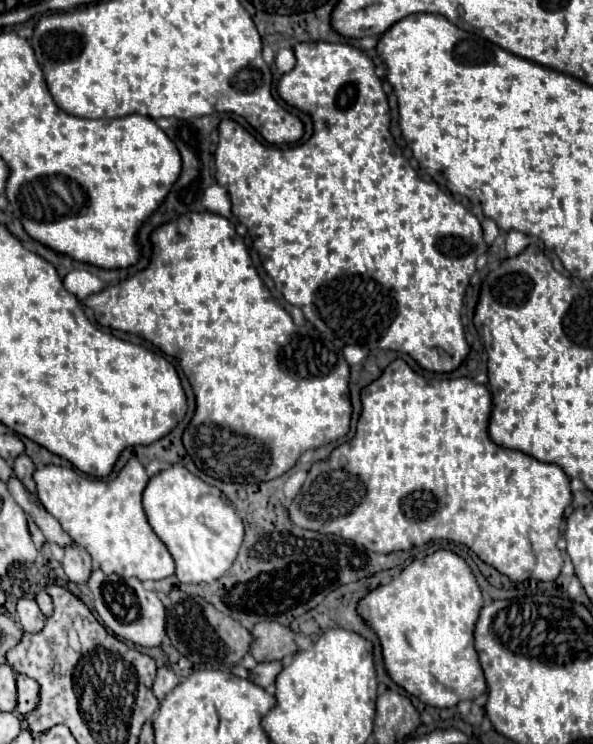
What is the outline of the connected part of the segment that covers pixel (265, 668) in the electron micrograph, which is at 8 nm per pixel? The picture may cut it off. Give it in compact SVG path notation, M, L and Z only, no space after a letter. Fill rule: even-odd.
M260 662L260 664L256 664L254 670L250 670L252 682L262 688L268 688L270 684L276 682L276 676L280 674L282 668L284 668L282 662Z

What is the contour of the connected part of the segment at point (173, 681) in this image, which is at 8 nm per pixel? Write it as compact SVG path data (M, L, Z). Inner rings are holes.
M160 668L160 670L158 670L158 676L156 676L156 680L154 680L154 696L156 696L158 700L162 700L168 692L172 692L172 690L176 688L178 682L180 682L178 676L176 676L170 668Z

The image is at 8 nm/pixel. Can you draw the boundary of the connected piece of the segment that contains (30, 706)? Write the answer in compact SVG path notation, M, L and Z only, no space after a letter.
M18 674L16 682L18 682L18 708L16 710L20 716L26 716L36 708L38 700L40 700L38 698L40 696L40 684L34 678L24 676L24 674Z

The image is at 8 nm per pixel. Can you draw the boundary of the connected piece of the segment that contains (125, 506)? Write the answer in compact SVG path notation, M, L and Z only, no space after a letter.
M130 458L114 480L84 478L66 466L38 468L34 480L42 506L78 546L88 550L102 572L138 580L164 580L174 574L174 560L150 528L142 510L142 492L150 476L136 458Z

